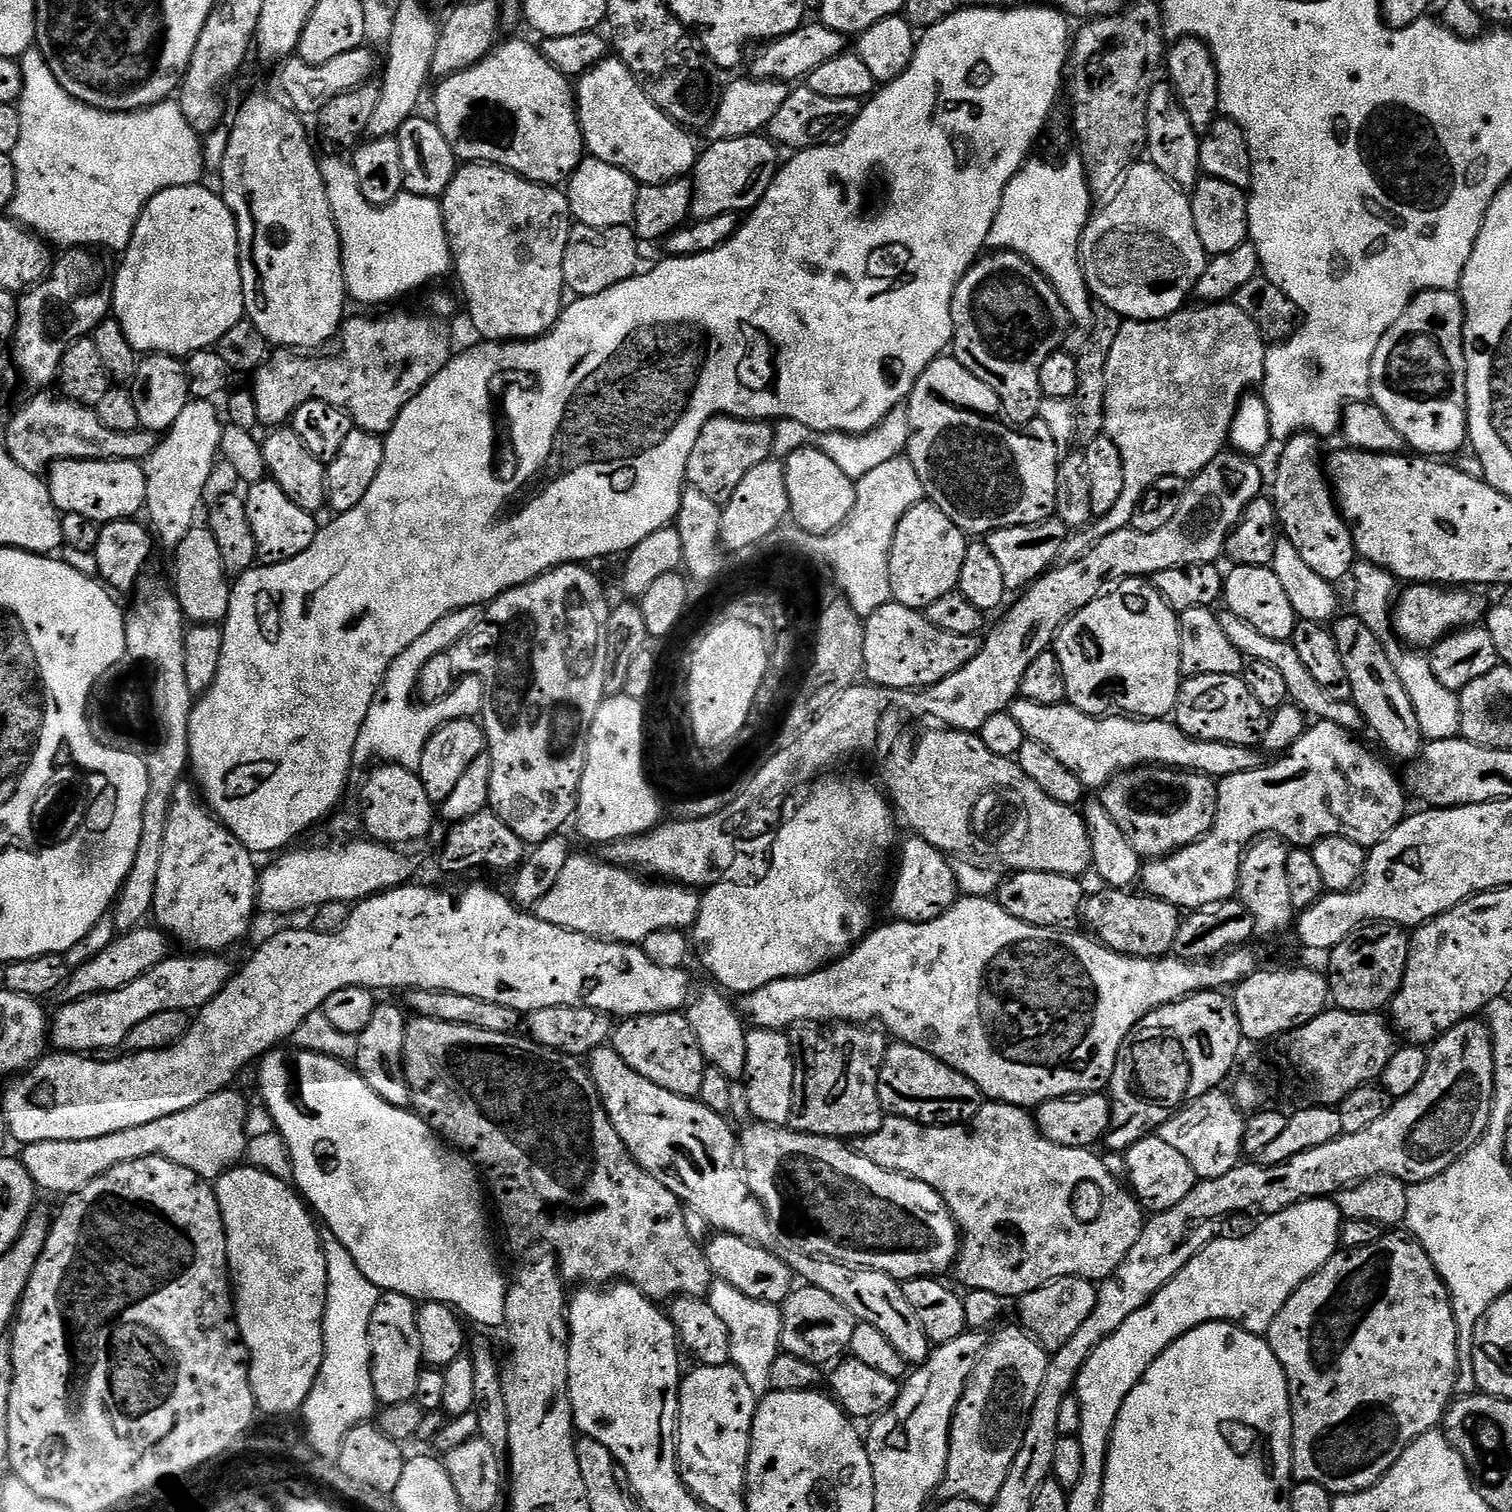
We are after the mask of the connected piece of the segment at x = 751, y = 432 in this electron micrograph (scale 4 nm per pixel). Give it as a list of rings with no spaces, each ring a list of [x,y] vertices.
[[[715,416],[702,426],[702,434],[698,434],[698,442],[694,442],[694,450],[690,450],[690,462],[686,480],[691,487],[702,490],[706,498],[721,506],[738,490],[742,478],[758,466],[758,462],[772,456],[775,427],[762,420],[739,420],[737,416]]]

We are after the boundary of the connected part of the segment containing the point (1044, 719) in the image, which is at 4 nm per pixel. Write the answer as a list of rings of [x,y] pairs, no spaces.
[[[1017,698],[1010,711],[1014,722],[1018,722],[1024,739],[1046,746],[1046,750],[1050,750],[1050,754],[1054,754],[1062,766],[1067,766],[1074,770],[1074,774],[1078,774],[1088,790],[1103,790],[1119,772],[1128,772],[1131,768],[1183,768],[1186,772],[1200,772],[1204,776],[1219,778],[1242,774],[1246,770],[1261,767],[1262,764],[1261,753],[1256,753],[1251,747],[1195,740],[1168,718],[1149,720],[1129,718],[1124,714],[1091,716],[1067,702],[1058,706],[1038,706],[1023,698]]]

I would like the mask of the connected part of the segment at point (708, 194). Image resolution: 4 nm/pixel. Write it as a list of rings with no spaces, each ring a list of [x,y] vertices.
[[[757,134],[713,140],[709,148],[699,153],[696,166],[690,173],[692,181],[693,221],[718,218],[718,214],[747,214],[759,204],[760,199],[770,190],[781,163],[777,145],[767,135]]]

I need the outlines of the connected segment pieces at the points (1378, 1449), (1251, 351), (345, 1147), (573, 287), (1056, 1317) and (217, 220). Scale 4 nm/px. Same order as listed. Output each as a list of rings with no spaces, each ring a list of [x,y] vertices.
[[[1385,1234],[1378,1242],[1361,1248],[1337,1251],[1322,1270],[1318,1270],[1278,1310],[1266,1339],[1274,1358],[1282,1366],[1288,1379],[1288,1397],[1292,1407],[1292,1478],[1296,1482],[1318,1482],[1333,1494],[1361,1492],[1374,1487],[1402,1458],[1414,1441],[1422,1434],[1433,1431],[1443,1421],[1456,1391],[1456,1373],[1460,1371],[1460,1339],[1454,1322],[1452,1299],[1441,1280],[1428,1252],[1411,1235]]]
[[[1225,302],[1222,304],[1201,303],[1199,306],[1196,306],[1200,308],[1192,307],[1185,306],[1180,311],[1174,313],[1173,316],[1167,316],[1161,320],[1125,319],[1120,325],[1118,338],[1110,350],[1110,359],[1106,362],[1106,418],[1104,419],[1104,430],[1107,436],[1114,442],[1114,446],[1118,446],[1118,454],[1122,454],[1122,495],[1119,496],[1118,502],[1114,502],[1114,510],[1110,510],[1105,516],[1099,517],[1091,527],[1077,535],[1080,536],[1076,540],[1080,550],[1087,549],[1089,545],[1101,540],[1103,536],[1109,536],[1112,532],[1129,527],[1134,518],[1134,510],[1138,506],[1142,494],[1146,494],[1146,490],[1150,490],[1150,486],[1154,486],[1154,482],[1158,482],[1158,478],[1166,478],[1167,476],[1191,478],[1202,472],[1204,467],[1215,456],[1225,451],[1232,435],[1232,423],[1236,417],[1236,412],[1240,409],[1240,401],[1249,395],[1250,390],[1255,389],[1252,388],[1255,384],[1256,387],[1263,385],[1264,371],[1266,370],[1266,354],[1268,353],[1269,345],[1258,330],[1258,326],[1250,318],[1250,314],[1242,311],[1235,302]]]
[[[273,1050],[259,1061],[258,1069],[260,1068],[260,1096],[264,1099],[264,1104],[268,1107],[268,1112],[272,1115],[275,1131],[280,1133],[281,1138],[286,1142],[288,1147],[288,1157],[292,1159],[292,1175],[294,1177],[295,1187],[298,1189],[301,1197],[310,1205],[311,1211],[322,1221],[324,1219],[323,1227],[327,1229],[331,1235],[338,1238],[338,1242],[342,1242],[342,1246],[346,1246],[346,1250],[350,1250],[350,1258],[354,1258],[354,1262],[358,1262],[358,1270],[362,1270],[362,1274],[366,1274],[366,1278],[370,1278],[370,1282],[374,1282],[377,1288],[384,1292],[397,1292],[403,1296],[408,1296],[417,1302],[427,1302],[430,1304],[447,1304],[449,1308],[456,1309],[457,1313],[465,1321],[473,1320],[476,1324],[481,1324],[484,1328],[500,1328],[504,1322],[504,1315],[506,1314],[506,1294],[508,1293],[508,1284],[506,1283],[506,1276],[500,1273],[500,1264],[496,1261],[496,1252],[492,1249],[492,1240],[488,1237],[488,1212],[484,1209],[484,1200],[486,1204],[486,1188],[482,1183],[482,1177],[479,1168],[472,1163],[471,1159],[465,1153],[457,1152],[455,1148],[444,1143],[443,1140],[437,1136],[434,1130],[430,1130],[428,1123],[416,1115],[415,1112],[408,1108],[399,1108],[390,1102],[386,1102],[386,1098],[382,1098],[378,1094],[374,1094],[374,1090],[370,1090],[370,1086],[365,1080],[360,1077],[359,1072],[355,1067],[349,1066],[343,1060],[336,1060],[333,1056],[324,1056],[320,1052],[305,1052],[303,1050],[293,1051],[293,1056],[290,1053],[284,1052],[285,1050]]]
[[[576,224],[566,242],[562,258],[565,289],[573,297],[579,298],[602,294],[602,290],[610,290],[622,282],[631,280],[639,269],[636,267],[640,264],[640,248],[641,241],[637,240],[635,231],[629,225],[599,228]]]
[[[1067,1276],[1052,1284],[1042,1286],[1030,1294],[1019,1297],[1020,1320],[1025,1332],[1043,1346],[1044,1351],[1051,1354],[1058,1351],[1070,1338],[1074,1338],[1078,1326],[1090,1318],[1090,1310],[1096,1305],[1097,1285],[1081,1276]]]
[[[203,183],[191,184],[190,186],[178,186],[177,188],[163,188],[152,201],[144,207],[140,221],[132,235],[132,241],[128,251],[123,253],[124,260],[114,272],[114,283],[112,285],[112,306],[114,318],[122,326],[130,346],[134,346],[140,354],[163,354],[177,358],[187,358],[194,352],[203,352],[211,349],[230,330],[230,326],[237,324],[239,320],[245,319],[244,291],[242,290],[242,274],[240,273],[240,239],[236,229],[234,214],[226,206],[223,195],[219,191],[204,188]]]

